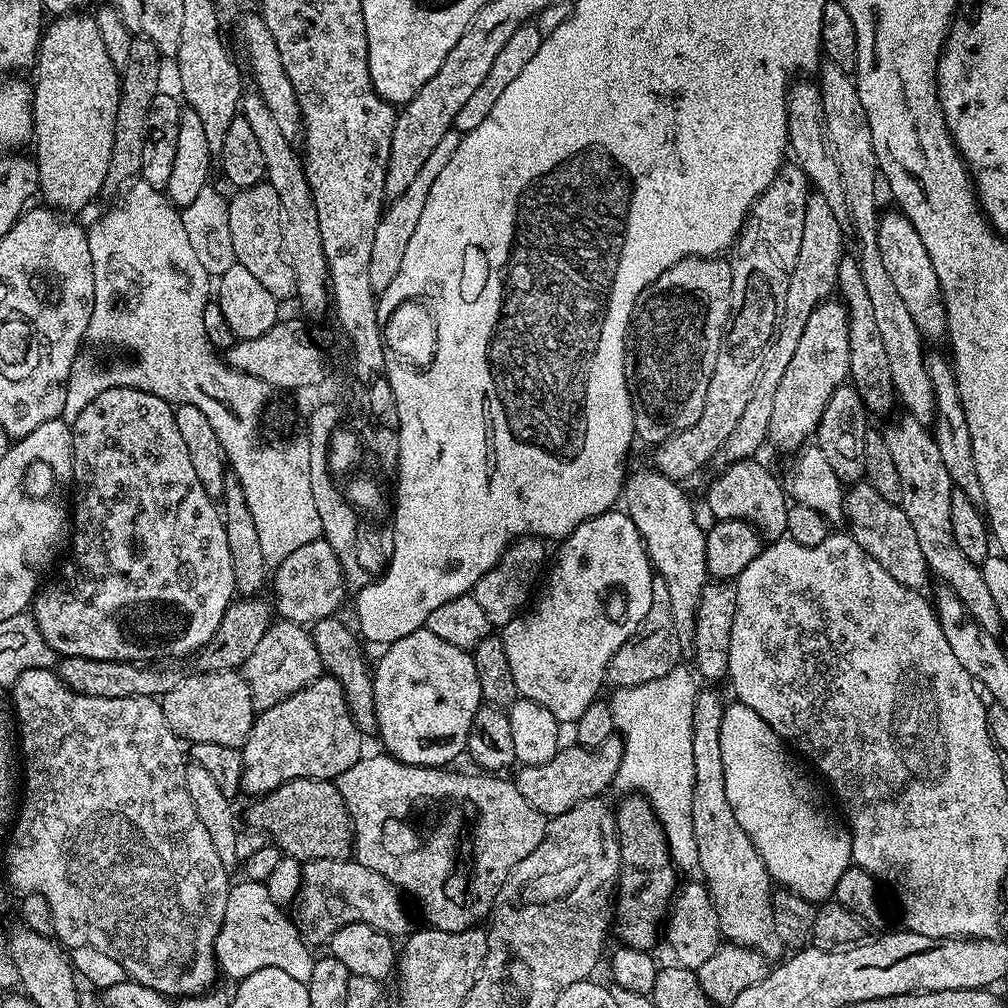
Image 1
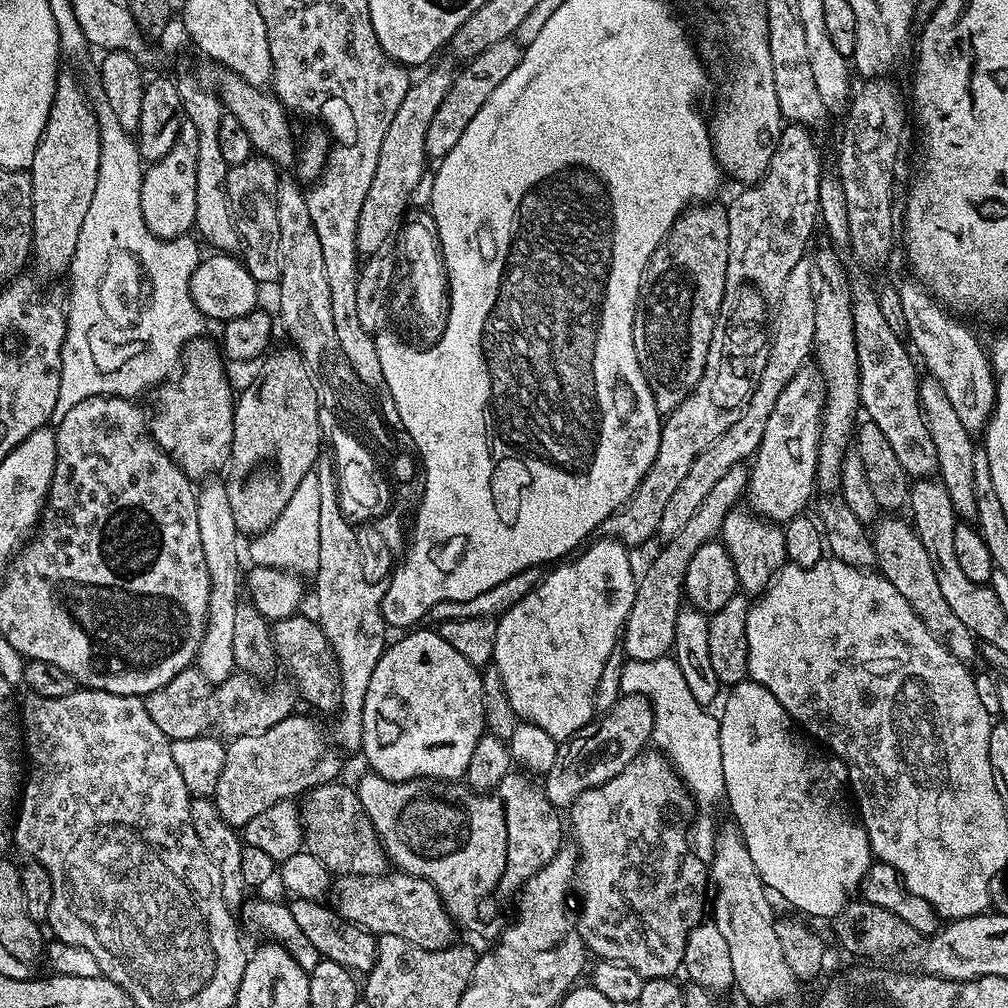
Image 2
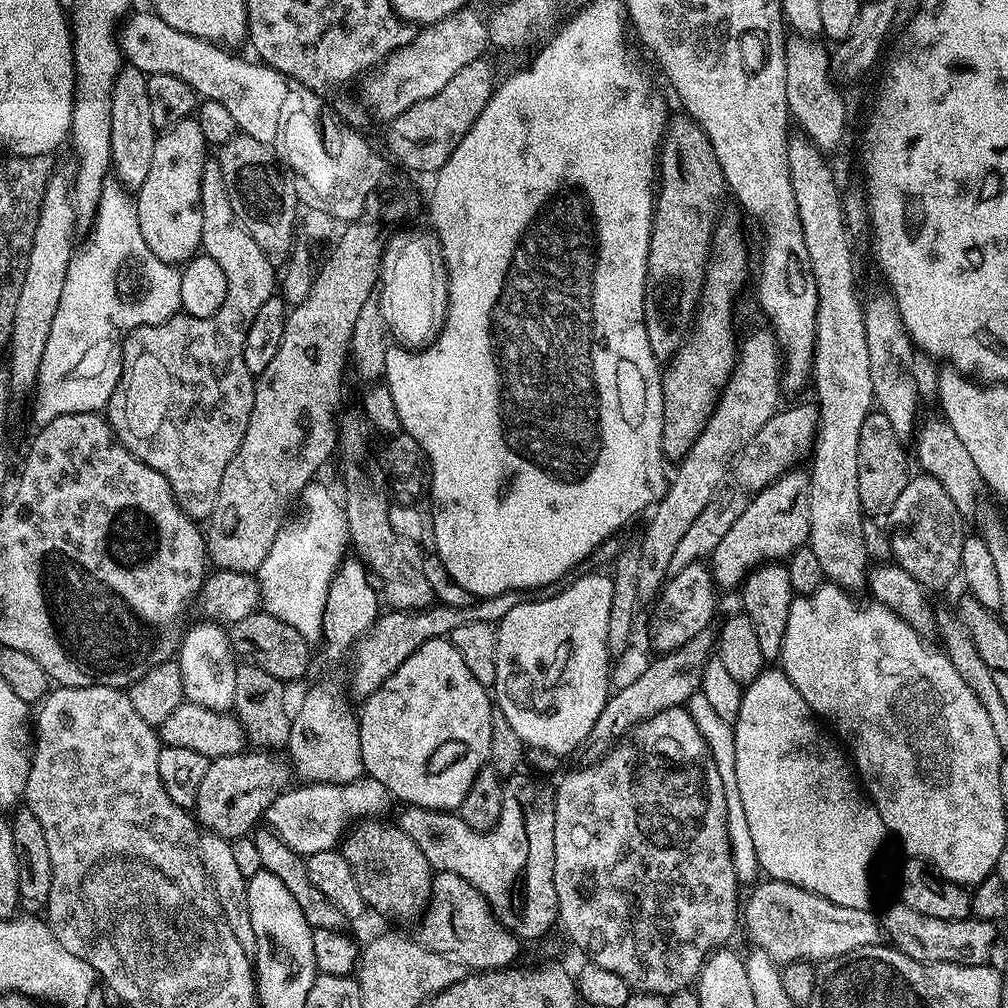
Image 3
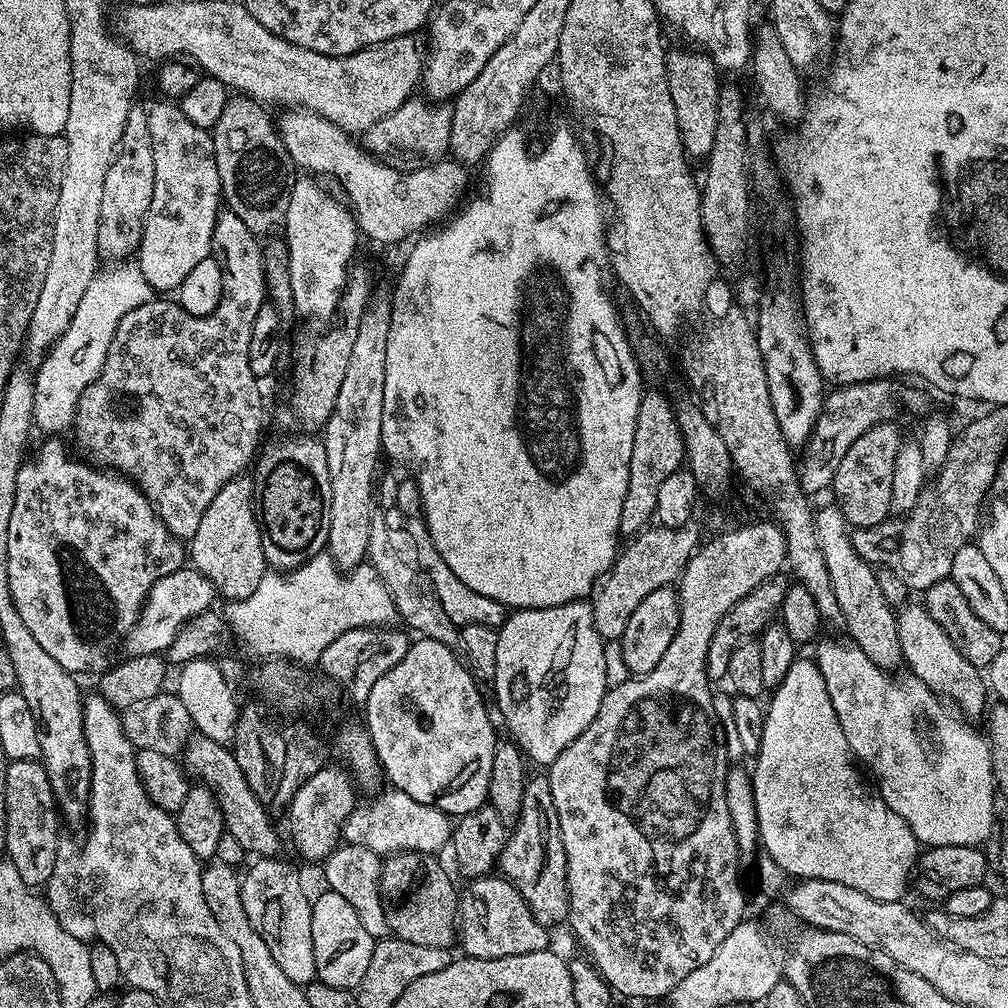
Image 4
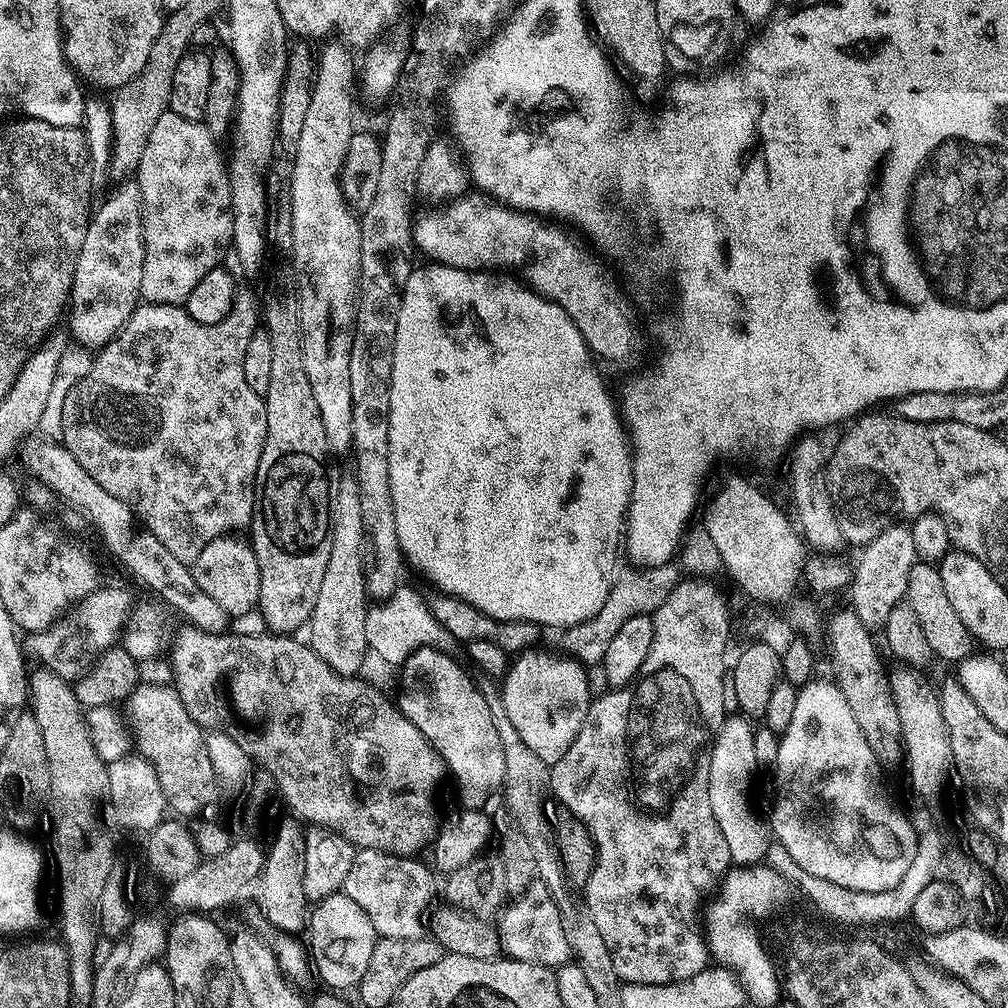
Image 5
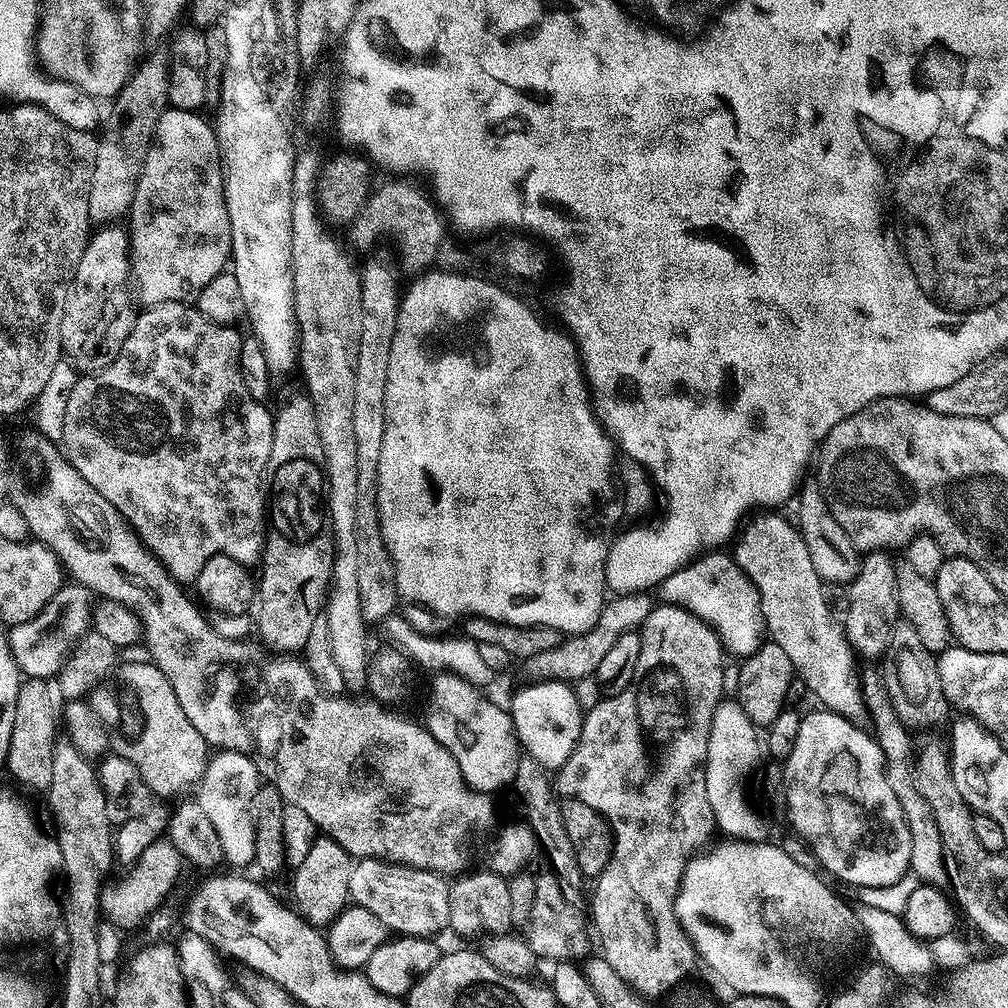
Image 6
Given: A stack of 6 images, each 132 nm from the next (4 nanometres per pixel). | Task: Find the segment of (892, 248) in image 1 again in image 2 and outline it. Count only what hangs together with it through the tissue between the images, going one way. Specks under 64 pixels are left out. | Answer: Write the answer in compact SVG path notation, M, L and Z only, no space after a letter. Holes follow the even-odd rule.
M908 278L905 284L899 285L899 289L909 327L907 339L910 344L912 342L915 355L918 358L920 355L928 367L927 375L942 386L942 394L946 394L950 406L954 406L962 426L966 426L969 434L983 433L996 406L996 377L985 345L983 348L976 341L975 334L964 325L967 323L945 308L923 284Z

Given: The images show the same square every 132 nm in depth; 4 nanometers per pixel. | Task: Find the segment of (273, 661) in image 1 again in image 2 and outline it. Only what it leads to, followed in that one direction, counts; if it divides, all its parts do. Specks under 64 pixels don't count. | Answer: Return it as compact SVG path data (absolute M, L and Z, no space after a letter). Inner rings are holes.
M235 671L219 685L214 696L214 724L220 727L219 735L224 738L235 738L246 734L262 734L262 730L270 730L287 716L293 715L292 708L298 704L298 693L287 679L280 680L273 688L261 682L255 676L247 676L245 672Z

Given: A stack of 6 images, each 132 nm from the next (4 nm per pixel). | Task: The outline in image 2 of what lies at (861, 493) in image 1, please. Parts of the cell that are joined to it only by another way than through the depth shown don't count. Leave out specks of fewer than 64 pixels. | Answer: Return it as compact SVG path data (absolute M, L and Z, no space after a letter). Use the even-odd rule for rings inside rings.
M900 516L881 517L873 527L871 539L875 547L877 569L884 576L906 602L910 602L910 610L922 618L926 630L954 654L954 658L965 662L972 662L978 656L978 641L970 630L958 619L954 610L943 597L942 590L939 589L938 578L935 577L933 563L927 557L926 548L918 538L915 528L909 521L900 519Z

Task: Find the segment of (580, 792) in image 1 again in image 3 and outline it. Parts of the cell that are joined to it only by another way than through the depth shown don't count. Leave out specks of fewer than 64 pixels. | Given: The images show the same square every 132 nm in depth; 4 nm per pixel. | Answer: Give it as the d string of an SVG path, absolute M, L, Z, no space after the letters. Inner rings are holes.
M708 625L701 633L694 634L694 637L690 638L682 647L661 653L651 659L641 677L609 695L607 704L603 707L602 714L598 716L590 734L574 753L574 758L577 758L576 762L581 765L595 764L613 744L641 721L648 720L664 709L685 705L687 700L701 689L701 669L711 657L717 638L717 629L713 625Z

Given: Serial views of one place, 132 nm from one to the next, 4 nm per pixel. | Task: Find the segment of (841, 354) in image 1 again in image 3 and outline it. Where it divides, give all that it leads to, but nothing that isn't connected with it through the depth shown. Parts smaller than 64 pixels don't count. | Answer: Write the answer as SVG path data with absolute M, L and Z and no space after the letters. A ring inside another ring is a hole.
M789 470L781 474L780 479L776 480L770 486L766 486L751 497L742 510L740 517L722 534L722 542L718 542L716 549L712 551L710 557L710 567L712 569L712 578L717 589L734 588L739 589L743 584L745 576L758 568L761 564L769 562L780 562L788 558L799 548L808 544L808 535L810 534L810 506L808 505L808 472L796 472Z

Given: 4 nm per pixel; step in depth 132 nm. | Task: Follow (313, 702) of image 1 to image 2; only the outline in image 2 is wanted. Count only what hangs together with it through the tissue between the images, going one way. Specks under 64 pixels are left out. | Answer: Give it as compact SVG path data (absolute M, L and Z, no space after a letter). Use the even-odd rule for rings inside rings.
M293 714L282 722L262 730L262 734L246 734L235 737L226 747L226 762L222 766L222 775L218 778L214 803L218 814L228 825L237 830L257 817L262 810L267 810L283 800L303 797L312 788L331 784L340 772L340 756L337 745L308 716Z

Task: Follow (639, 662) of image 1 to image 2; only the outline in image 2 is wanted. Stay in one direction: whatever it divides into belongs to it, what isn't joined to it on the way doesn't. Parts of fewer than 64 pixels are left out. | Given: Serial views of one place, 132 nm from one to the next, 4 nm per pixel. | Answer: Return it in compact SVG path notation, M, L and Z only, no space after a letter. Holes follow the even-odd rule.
M743 463L736 464L722 478L718 478L714 490L706 494L702 506L674 534L665 544L664 549L648 564L648 569L639 573L634 594L634 606L630 606L628 620L624 623L622 633L622 651L628 660L641 660L650 662L654 658L662 658L673 651L675 642L675 622L682 607L684 596L684 575L690 558L698 546L702 546L707 540L717 539L720 535L720 527L723 519L741 503L742 497L748 491L749 469ZM740 500L740 502L739 502ZM681 600L681 601L680 601Z

